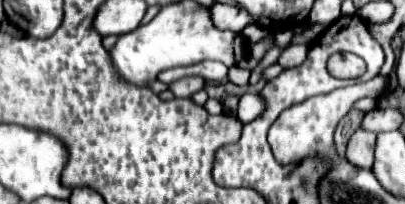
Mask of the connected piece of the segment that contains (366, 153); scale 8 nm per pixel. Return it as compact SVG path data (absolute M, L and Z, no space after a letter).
M357 130L349 144L347 144L347 160L359 168L371 168L373 166L373 148L375 148L375 134L367 130Z

